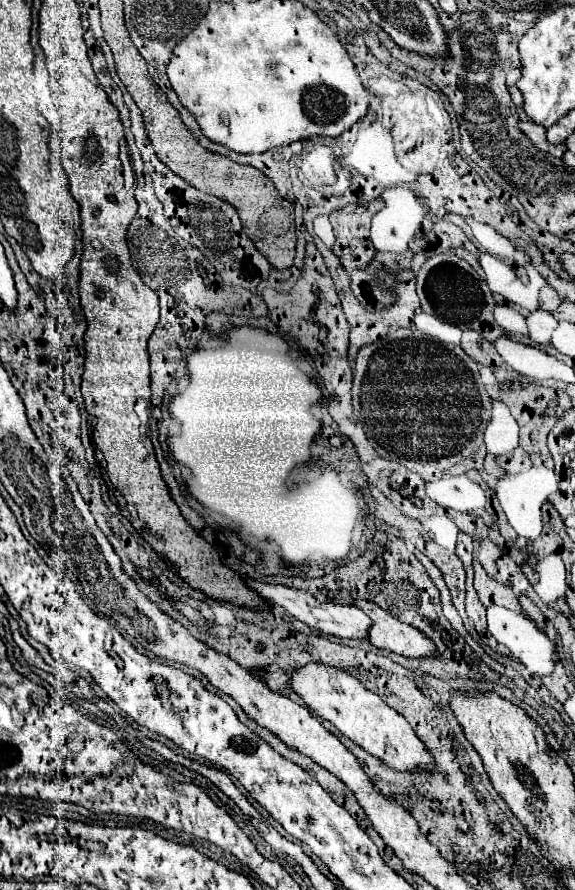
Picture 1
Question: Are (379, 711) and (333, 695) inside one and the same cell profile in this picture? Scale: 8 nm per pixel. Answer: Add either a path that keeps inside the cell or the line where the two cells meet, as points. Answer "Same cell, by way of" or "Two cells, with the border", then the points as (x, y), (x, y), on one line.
Same cell, by way of (355, 706)

